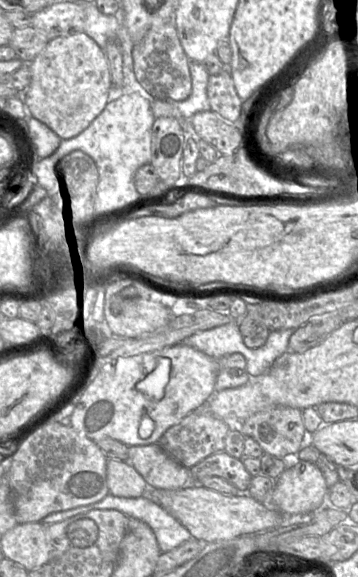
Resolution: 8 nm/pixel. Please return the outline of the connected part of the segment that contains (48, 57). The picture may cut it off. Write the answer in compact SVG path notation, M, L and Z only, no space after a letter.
M84 32L55 37L28 63L31 81L21 94L28 113L51 128L62 140L76 137L104 110L112 87L109 63L104 49Z

